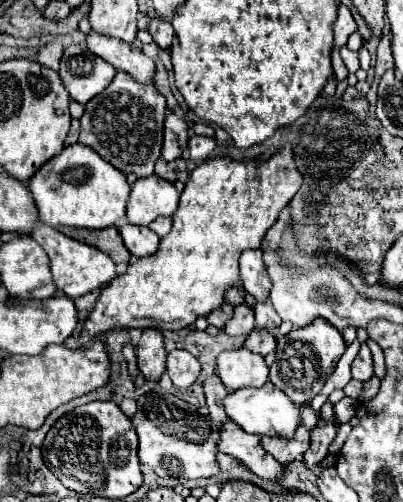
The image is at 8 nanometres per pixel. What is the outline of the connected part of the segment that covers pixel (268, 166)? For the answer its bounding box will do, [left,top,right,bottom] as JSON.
[84,149,302,335]

